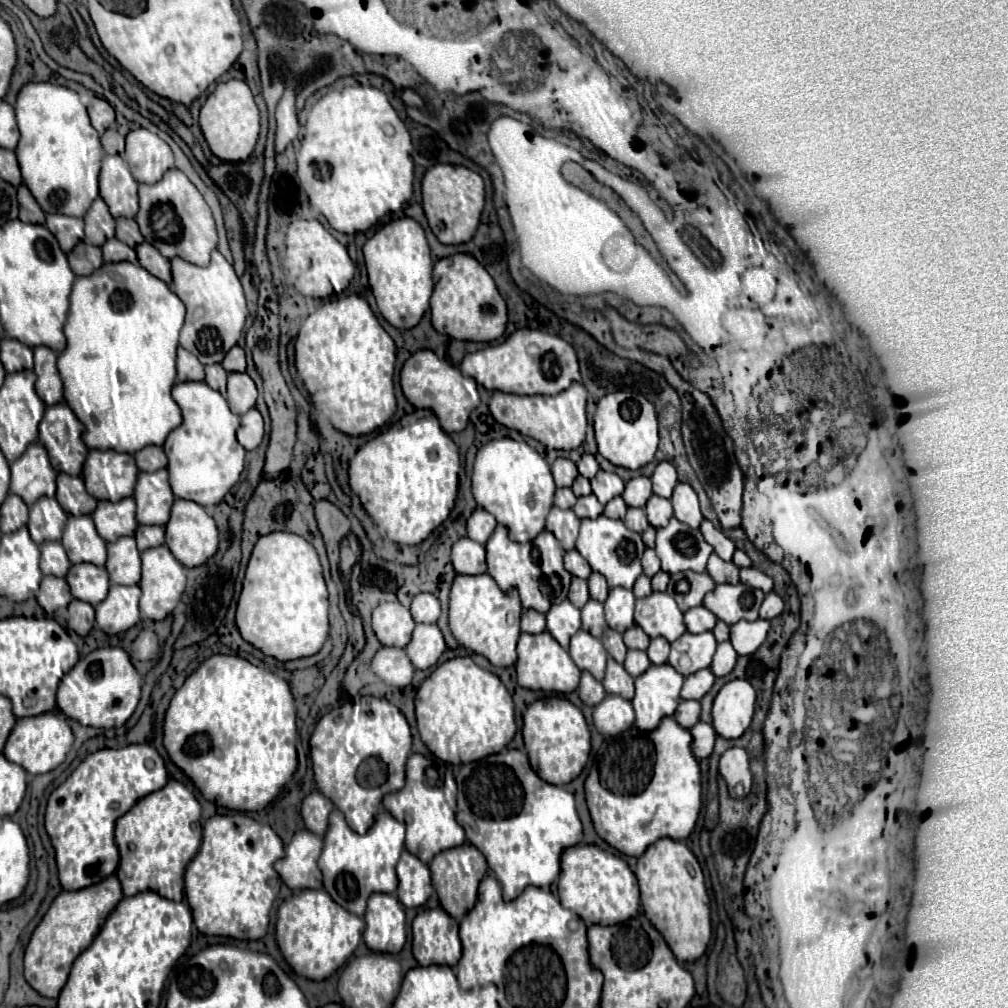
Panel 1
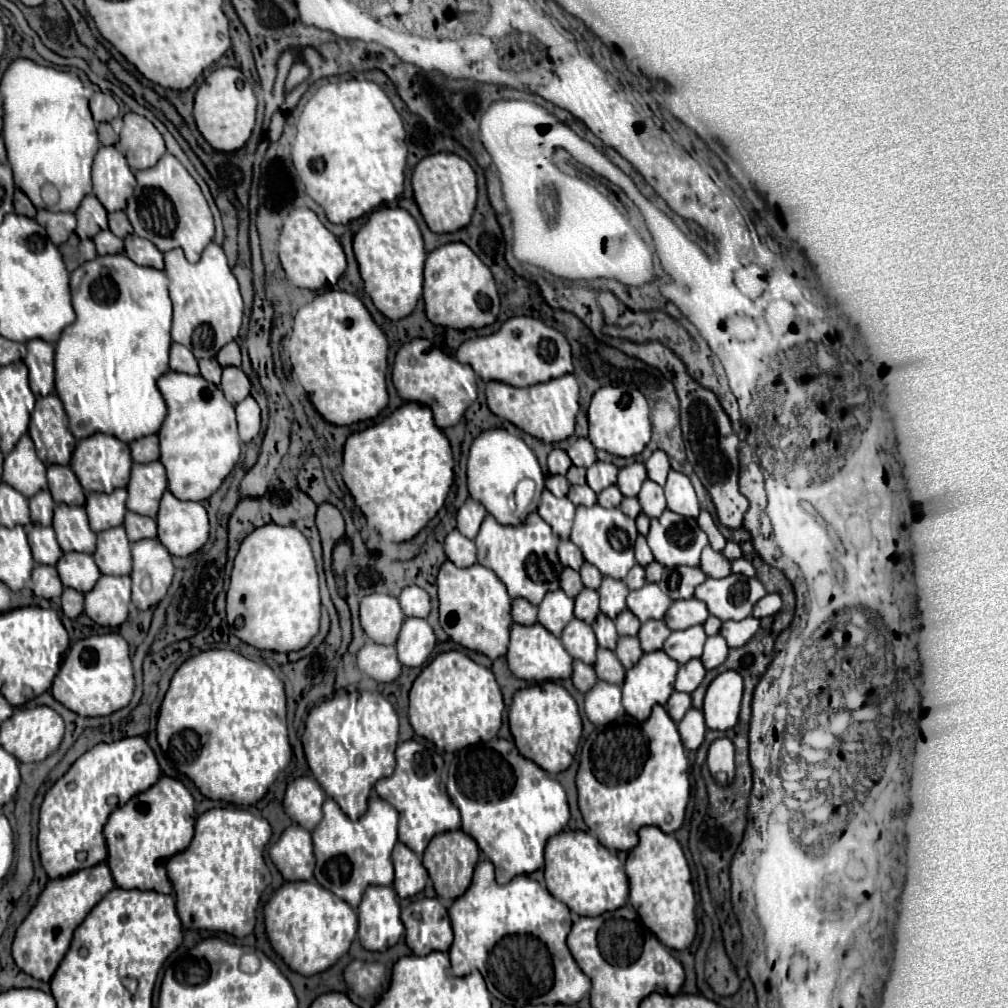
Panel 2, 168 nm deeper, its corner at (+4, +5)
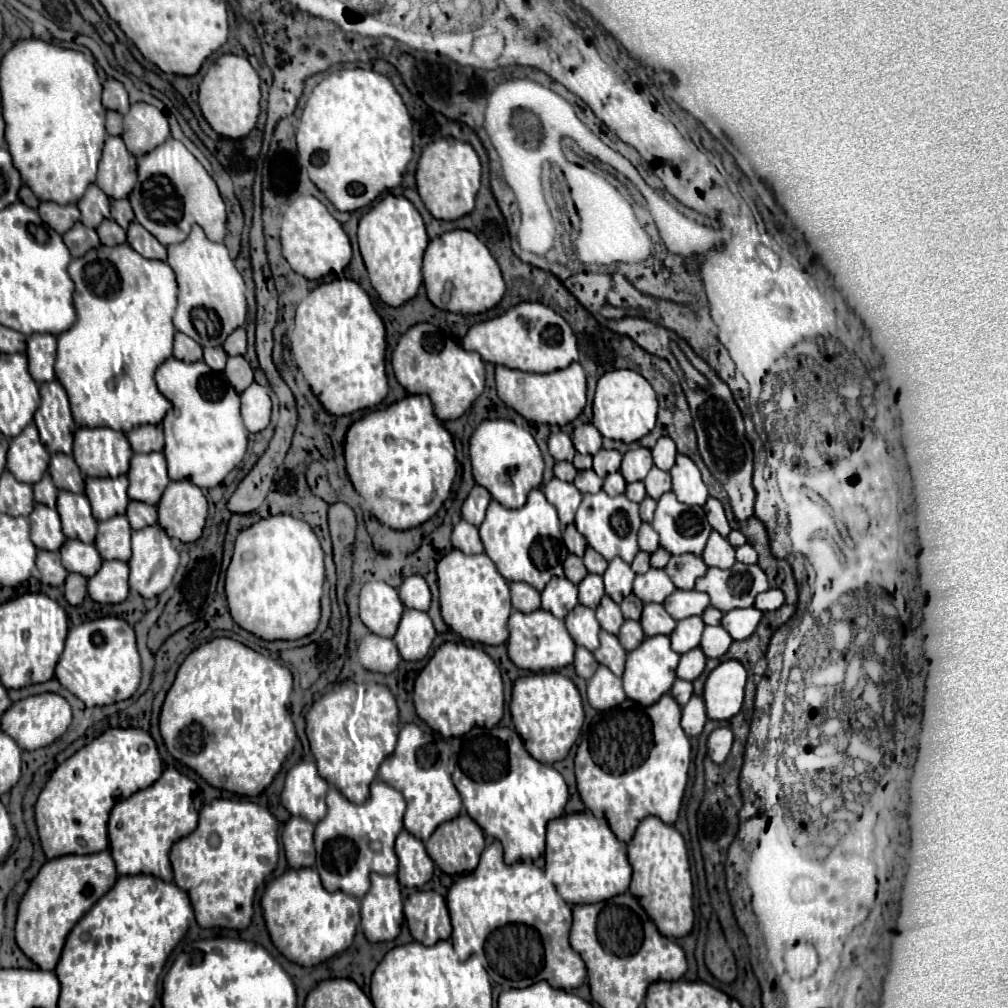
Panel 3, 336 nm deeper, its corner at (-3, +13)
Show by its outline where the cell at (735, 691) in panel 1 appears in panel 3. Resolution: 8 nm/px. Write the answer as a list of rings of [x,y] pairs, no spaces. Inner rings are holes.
[[[738,661],[720,663],[706,679],[704,685],[704,705],[708,719],[730,719],[734,717],[744,699],[746,685],[746,669]]]

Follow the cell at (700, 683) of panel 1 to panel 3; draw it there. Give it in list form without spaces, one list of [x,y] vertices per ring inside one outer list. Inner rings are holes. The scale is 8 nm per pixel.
[[[700,647],[690,649],[688,653],[680,655],[680,663],[676,667],[676,675],[680,679],[684,679],[684,681],[694,681],[704,671],[704,665],[706,665],[706,657],[700,651]]]

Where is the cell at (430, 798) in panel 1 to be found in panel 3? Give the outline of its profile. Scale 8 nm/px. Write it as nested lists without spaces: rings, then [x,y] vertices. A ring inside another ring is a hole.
[[[406,723],[400,729],[394,753],[388,755],[378,769],[378,779],[396,787],[406,799],[404,829],[422,841],[428,841],[440,823],[454,819],[462,809],[460,793],[456,791],[452,777],[444,767],[446,757],[450,757],[450,745],[444,739],[426,735],[418,725]]]

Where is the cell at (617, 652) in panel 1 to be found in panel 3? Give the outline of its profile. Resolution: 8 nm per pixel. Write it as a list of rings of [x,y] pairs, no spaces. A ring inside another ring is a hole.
[[[604,595],[598,609],[596,609],[596,617],[598,617],[598,623],[604,631],[612,633],[612,635],[618,635],[622,623],[624,623],[624,617],[622,617],[622,611],[620,607],[608,597]]]

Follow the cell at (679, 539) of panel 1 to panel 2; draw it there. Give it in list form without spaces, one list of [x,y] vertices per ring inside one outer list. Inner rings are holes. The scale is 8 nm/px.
[[[665,509],[659,519],[651,519],[647,543],[655,561],[663,567],[697,567],[703,547],[709,545],[707,535],[697,527],[695,519],[687,519],[669,509]]]

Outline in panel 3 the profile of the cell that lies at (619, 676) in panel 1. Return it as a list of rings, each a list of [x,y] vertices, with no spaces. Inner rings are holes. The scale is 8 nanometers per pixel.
[[[600,631],[600,647],[594,651],[594,657],[600,665],[606,665],[614,675],[624,673],[624,661],[626,661],[626,651],[620,645],[618,637],[606,631]]]

